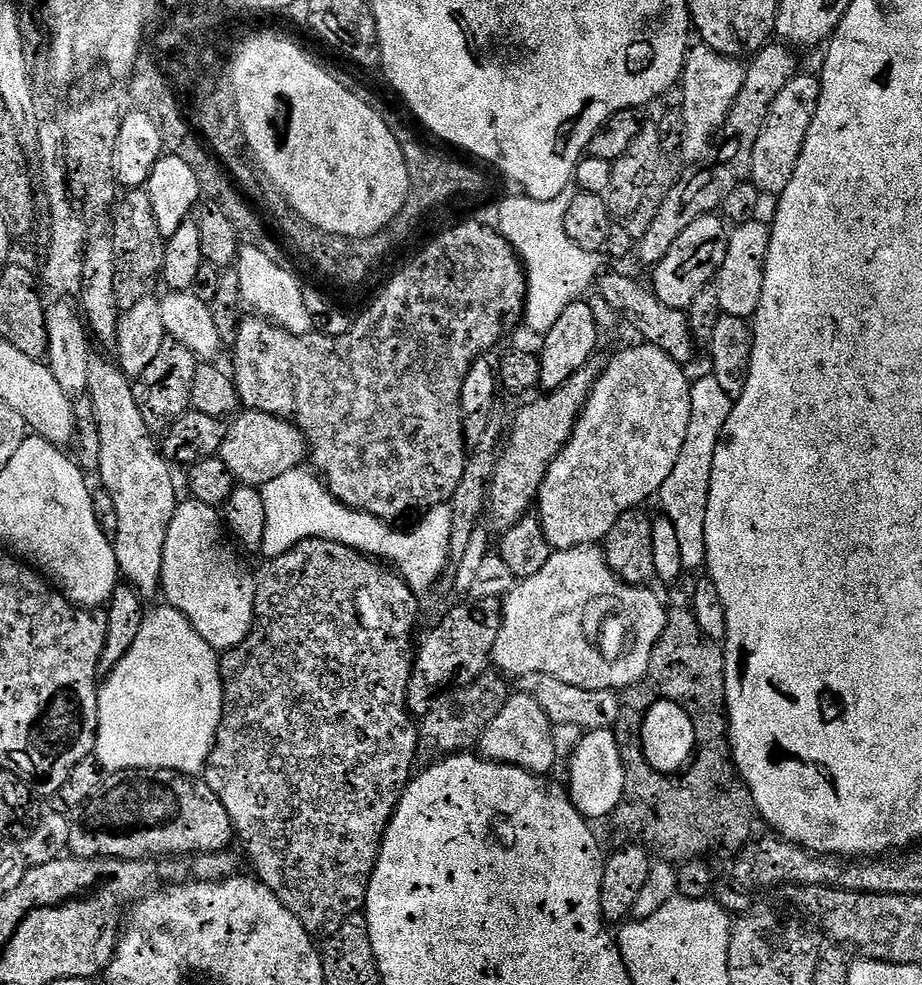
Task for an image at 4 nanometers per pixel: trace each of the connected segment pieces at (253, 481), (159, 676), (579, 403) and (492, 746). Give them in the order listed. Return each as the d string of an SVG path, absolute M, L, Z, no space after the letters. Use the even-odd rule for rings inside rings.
M244 410L228 426L218 455L226 466L230 466L241 485L263 489L264 485L274 482L274 478L282 478L282 474L301 467L309 455L310 449L304 435L291 420L282 420L265 412Z
M171 606L163 607L157 612L149 611L145 615L142 630L138 630L138 638L134 638L134 646L130 646L130 650L122 658L122 662L118 662L118 666L107 673L106 679L99 685L100 717L97 724L94 760L97 760L105 768L103 770L105 773L158 766L169 770L174 767L178 772L195 777L208 767L208 759L213 746L216 745L216 735L224 717L224 682L220 679L220 656L217 649L211 648L206 642L206 638L202 638L202 634L198 634L198 630L194 630L194 626L188 621L186 614L182 614L177 608Z
M589 362L578 374L569 378L561 388L541 395L541 400L528 404L516 416L512 433L506 436L506 447L499 453L488 489L486 512L494 523L505 530L514 527L523 516L529 515L540 494L540 487L546 478L546 470L558 458L572 433L577 431L576 420L584 409L588 394L601 379L602 368L596 362Z
M519 691L509 695L506 706L498 713L498 718L486 726L478 745L479 755L485 760L492 760L496 764L509 764L527 772L537 774L551 773L551 768L558 764L554 754L554 734L551 718L534 702L532 696Z

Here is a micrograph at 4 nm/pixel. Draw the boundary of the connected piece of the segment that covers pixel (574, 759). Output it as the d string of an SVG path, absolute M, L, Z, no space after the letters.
M608 729L583 733L578 744L578 750L574 752L568 761L568 767L570 767L569 796L571 801L576 804L578 812L584 814L585 819L588 820L611 817L612 813L620 805L625 788L625 770L622 766L621 754L618 753L615 731Z

